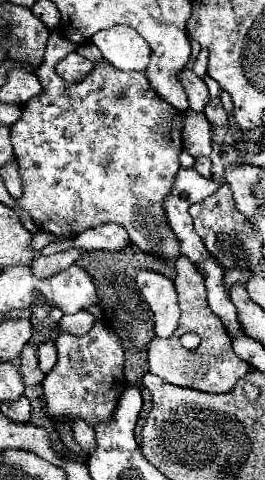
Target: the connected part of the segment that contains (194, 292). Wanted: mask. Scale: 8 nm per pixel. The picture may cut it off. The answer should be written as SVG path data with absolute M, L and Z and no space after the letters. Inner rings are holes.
M181 255L177 259L175 267L177 267L175 289L179 295L181 319L179 319L179 327L175 329L175 333L171 337L167 337L167 339L153 337L153 341L149 343L149 371L153 375L159 375L161 379L165 379L173 385L181 385L181 387L191 387L191 389L199 389L199 391L207 391L207 393L231 391L233 385L249 371L249 365L235 355L227 329L221 325L219 317L209 309L207 289L203 285L205 281L203 281L201 273L197 271L197 267L185 255ZM189 331L193 331L201 337L199 347L193 351L185 349L179 341L179 337Z

